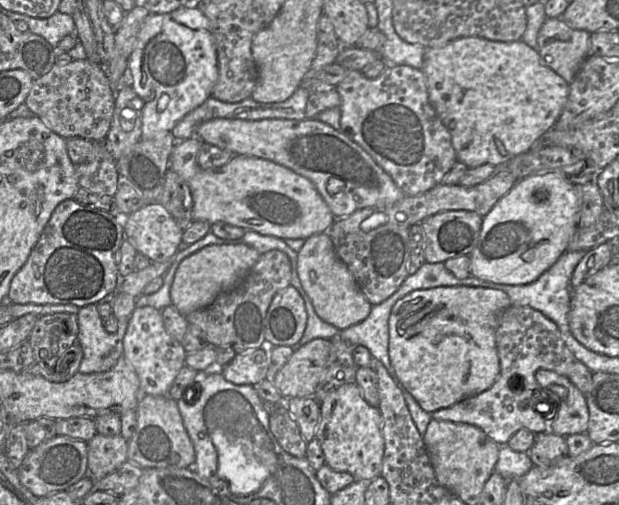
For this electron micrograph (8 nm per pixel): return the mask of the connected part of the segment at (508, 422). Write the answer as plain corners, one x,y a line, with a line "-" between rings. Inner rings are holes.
511,305
500,314
495,341
500,359
500,374
492,387
431,415
438,421
474,425
499,446
505,446
520,429
529,430
535,435
549,431
549,421
556,414
554,411
541,410
548,395
537,383
535,373
539,369
545,369
567,377
570,365
577,359
563,341
557,325
543,313
527,306

